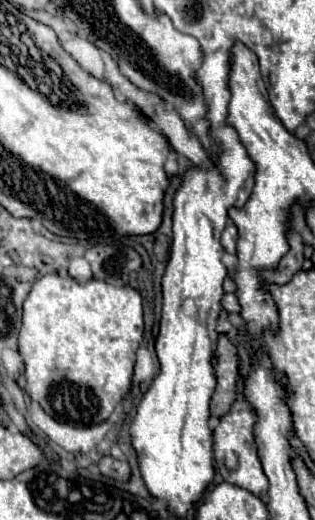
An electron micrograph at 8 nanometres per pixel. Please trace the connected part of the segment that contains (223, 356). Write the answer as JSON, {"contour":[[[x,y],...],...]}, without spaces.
{"contour":[[[225,333],[219,335],[219,345],[211,363],[217,377],[217,389],[211,399],[211,413],[221,417],[231,409],[239,381],[239,353]]]}

